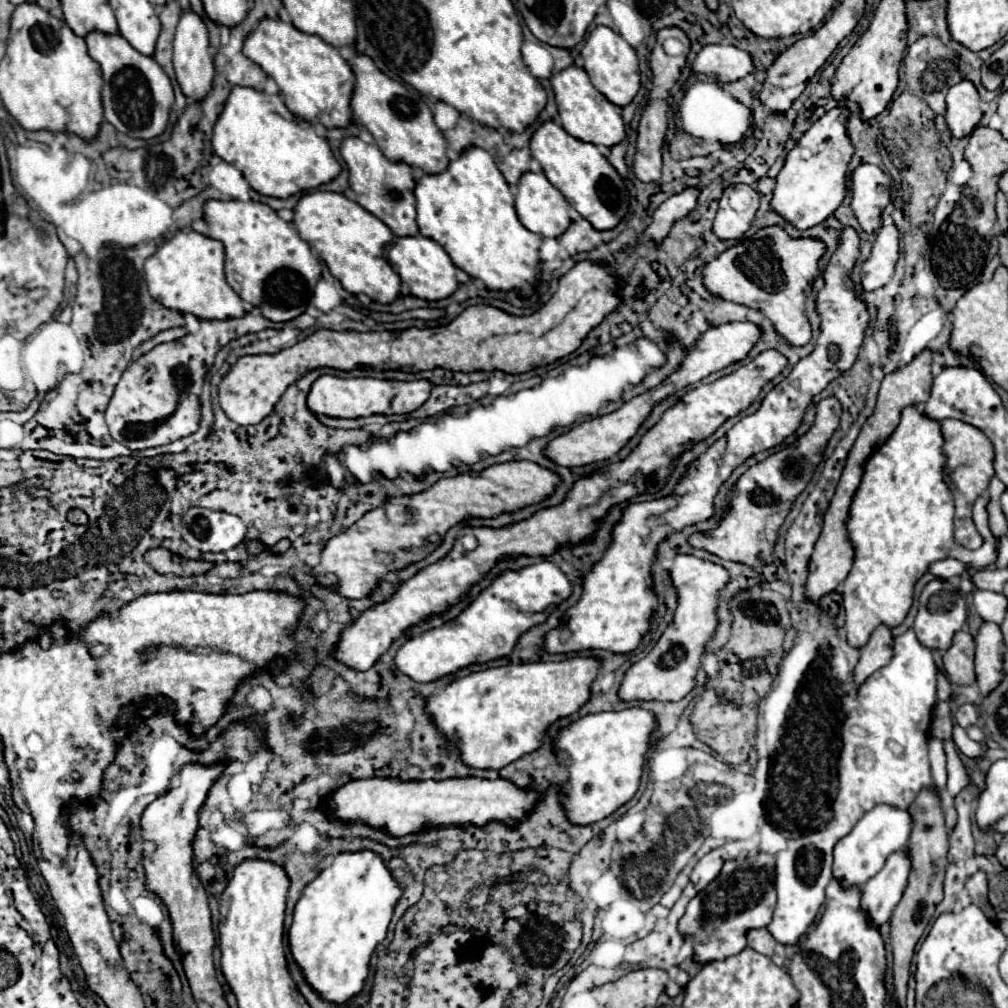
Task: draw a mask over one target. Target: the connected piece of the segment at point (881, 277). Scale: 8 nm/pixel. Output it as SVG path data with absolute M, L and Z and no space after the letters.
M894 225L880 229L872 245L870 257L862 263L860 285L864 291L874 291L878 287L884 287L892 279L894 265L898 261L898 249L900 249L898 239L900 235Z

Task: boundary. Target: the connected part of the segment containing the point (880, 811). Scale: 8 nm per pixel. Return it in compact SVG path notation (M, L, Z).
M876 805L868 811L854 829L836 843L834 853L834 877L842 879L844 885L864 885L870 877L874 877L882 867L890 853L902 849L912 833L912 815L908 809L898 809L892 805Z

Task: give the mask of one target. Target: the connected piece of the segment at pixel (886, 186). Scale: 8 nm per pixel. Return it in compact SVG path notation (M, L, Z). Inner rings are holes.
M860 165L852 173L852 211L866 233L880 225L880 215L890 203L890 179L876 165Z

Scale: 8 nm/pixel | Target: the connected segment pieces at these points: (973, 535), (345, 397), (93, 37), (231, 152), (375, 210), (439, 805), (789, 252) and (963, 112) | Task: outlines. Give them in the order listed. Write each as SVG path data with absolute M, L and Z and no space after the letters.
M944 419L942 423L942 437L944 437L944 455L946 455L946 465L944 465L944 483L948 485L948 489L952 491L954 503L956 503L956 519L954 519L954 539L958 545L966 547L966 549L978 549L978 531L972 525L972 505L978 499L978 495L982 495L988 489L988 481L994 475L992 469L992 443L988 441L988 437L962 421L956 419Z
M322 375L314 381L310 395L308 395L308 407L316 415L330 415L330 417L368 417L374 413L392 415L392 413L410 413L418 409L432 391L432 383L428 379L418 381L390 381L390 379L372 379L372 377L336 377L336 375Z
M90 31L86 35L88 53L102 67L104 87L102 105L104 117L120 131L134 139L152 139L166 129L170 105L174 103L174 89L170 77L156 65L154 57L136 51L122 35Z
M236 85L230 91L214 123L212 147L218 157L242 171L254 191L280 199L324 185L342 169L328 141L318 137L310 123L290 113L280 95L268 95L252 87Z
M346 137L342 141L340 153L349 171L350 188L344 192L346 197L360 203L366 211L384 221L394 235L398 237L418 235L416 199L414 199L416 177L412 167L402 161L386 159L378 145L364 143L360 137Z
M374 777L374 779L360 779L360 781L350 781L338 791L332 793L328 805L334 807L334 815L344 821L364 821L372 827L384 827L392 835L402 837L406 833L416 833L422 827L432 827L432 825L486 825L488 821L516 821L528 805L532 805L532 793L530 789L516 789L512 781L488 781L480 777L464 777L464 779L448 779L448 781L398 781L398 779L388 779L388 777Z
M766 227L710 261L702 269L702 281L714 297L762 311L788 345L800 347L812 337L804 303L810 283L818 275L818 259L824 251L826 245L820 239L790 239L782 227Z
M970 81L952 85L946 95L946 125L954 139L968 137L982 119L980 97Z

